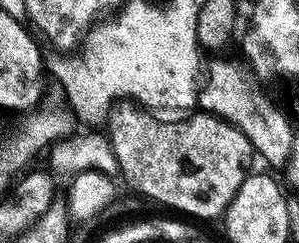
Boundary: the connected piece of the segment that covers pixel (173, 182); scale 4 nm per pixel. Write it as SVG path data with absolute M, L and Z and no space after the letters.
M132 102L112 104L107 116L106 135L120 167L119 175L128 179L128 184L132 187L129 189L133 193L148 200L157 200L173 213L183 214L197 221L223 217L232 196L238 194L238 186L242 186L253 167L252 143L246 138L246 134L242 134L242 130L238 130L233 124L227 124L220 117L203 110L185 115L188 116L185 120L155 120L152 116L155 115L151 111Z

